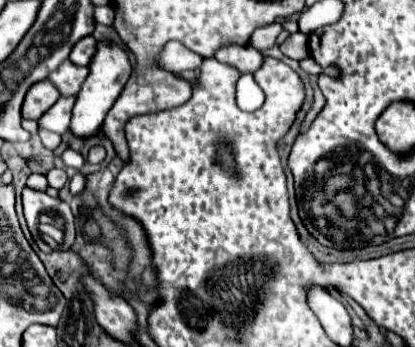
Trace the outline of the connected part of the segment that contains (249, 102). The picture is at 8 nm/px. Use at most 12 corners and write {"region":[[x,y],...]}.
{"region":[[253,75],[237,81],[237,105],[257,111],[265,101]]}

